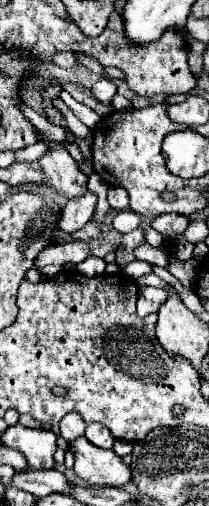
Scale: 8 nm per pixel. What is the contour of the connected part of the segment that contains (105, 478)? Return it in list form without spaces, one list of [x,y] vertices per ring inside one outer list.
[[[87,437],[75,439],[75,443],[69,443],[69,449],[75,455],[75,475],[79,479],[85,479],[89,485],[115,487],[131,481],[129,467],[121,463],[115,451],[95,447],[87,441]]]

